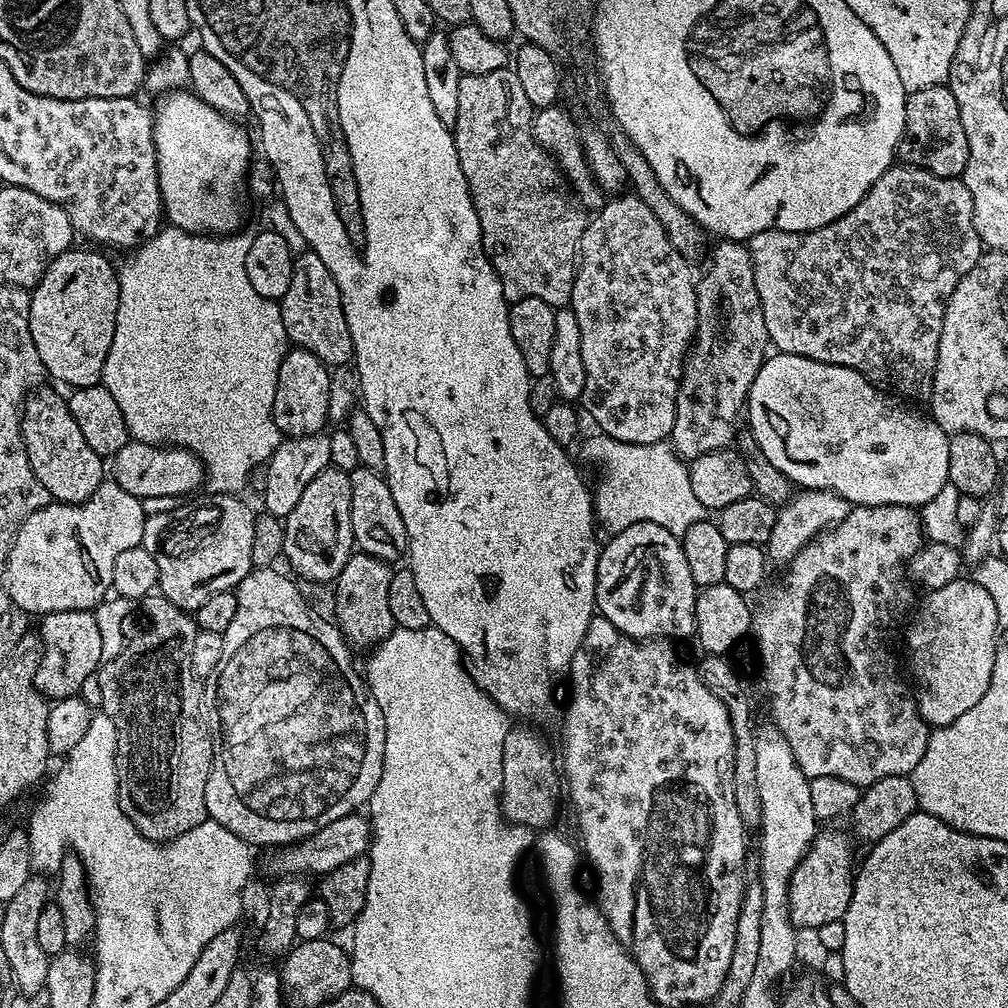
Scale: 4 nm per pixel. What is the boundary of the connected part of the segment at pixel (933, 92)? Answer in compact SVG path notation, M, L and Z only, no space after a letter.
M939 84L908 93L906 126L900 139L898 156L905 165L914 168L925 168L927 172L939 176L963 177L968 161L966 130L962 130L958 102L954 102L954 94L947 86Z

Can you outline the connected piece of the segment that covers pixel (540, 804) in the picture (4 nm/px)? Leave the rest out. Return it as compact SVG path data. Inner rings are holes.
M516 726L509 727L508 733L506 734L506 742L502 746L502 786L500 787L500 810L505 820L510 824L522 824L525 828L533 830L544 830L549 827L548 824L556 816L556 807L560 804L560 796L562 800L562 776L558 771L558 760L552 757L552 752L548 749L548 744L539 736L537 729L532 726L524 726L528 728L516 728Z

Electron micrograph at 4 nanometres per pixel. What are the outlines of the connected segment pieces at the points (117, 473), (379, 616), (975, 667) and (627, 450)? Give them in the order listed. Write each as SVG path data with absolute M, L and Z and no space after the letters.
M132 440L126 446L122 446L122 450L118 450L116 456L111 457L110 476L118 486L122 486L122 490L126 490L126 494L134 494L139 496L141 500L162 498L163 496L179 498L179 496L186 495L187 492L194 491L199 484L201 487L206 480L204 465L200 463L200 460L194 453L187 452L185 448L175 446L143 444L141 440Z
M356 550L342 566L334 581L336 587L336 616L334 623L349 645L357 649L371 649L387 638L396 627L394 614L390 614L390 578L394 568L387 560Z
M961 578L954 582L946 582L946 586L933 588L927 593L924 605L916 612L916 617L908 624L908 664L912 667L912 676L920 689L915 689L916 705L920 717L935 730L942 726L950 726L954 718L966 714L970 706L974 706L986 694L990 686L990 678L994 674L994 654L998 647L996 628L1000 624L994 599L989 591L971 578Z
M601 432L594 434L581 441L579 459L602 462L603 476L594 488L593 508L597 525L605 529L607 535L616 535L638 522L650 521L682 538L694 522L707 519L708 510L695 497L687 465L669 441L628 443Z

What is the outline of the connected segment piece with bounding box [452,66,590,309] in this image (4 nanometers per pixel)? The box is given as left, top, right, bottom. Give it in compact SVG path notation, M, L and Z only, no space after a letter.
M505 66L494 70L490 74L461 75L458 82L458 118L456 119L456 127L452 137L458 150L458 166L462 166L462 174L466 178L466 186L470 190L470 198L474 202L474 210L478 214L478 226L482 234L484 253L488 255L488 261L492 263L498 278L502 282L504 297L510 302L522 298L542 298L542 302L546 302L550 307L558 309L571 305L580 239L586 230L590 216L575 195L570 194L570 189L564 177L561 176L556 161L548 155L545 148L541 148L540 143L534 138L532 133L533 115L534 109L530 98L526 98L523 87L518 83L518 74L511 67Z

